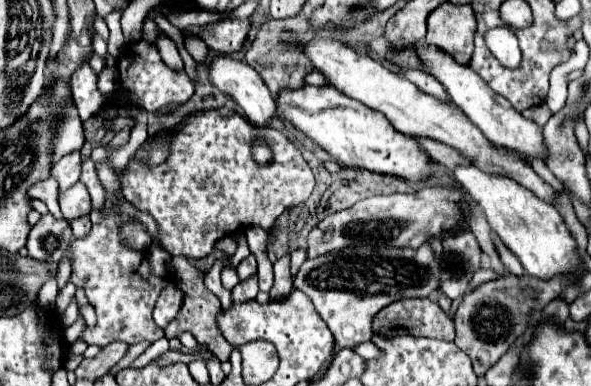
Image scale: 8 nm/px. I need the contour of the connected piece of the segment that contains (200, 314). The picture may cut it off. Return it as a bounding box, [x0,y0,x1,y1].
[164,257,232,361]

